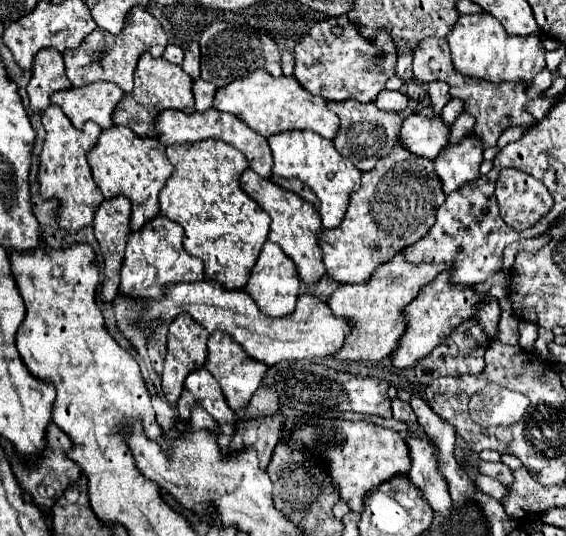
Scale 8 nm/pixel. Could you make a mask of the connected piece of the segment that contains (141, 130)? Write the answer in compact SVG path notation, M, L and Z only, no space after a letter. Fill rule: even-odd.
M144 53L134 71L134 89L122 95L112 113L114 125L124 125L132 129L138 137L156 137L154 117L158 115L158 111L164 109L178 109L184 113L196 111L192 97L192 79L184 73L180 65L174 65L162 57L154 59L150 53Z

